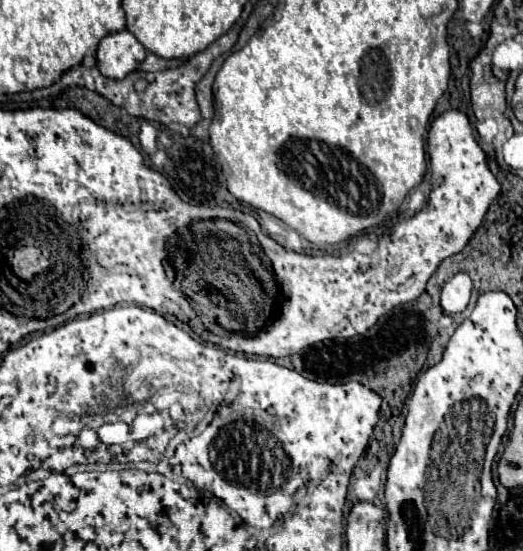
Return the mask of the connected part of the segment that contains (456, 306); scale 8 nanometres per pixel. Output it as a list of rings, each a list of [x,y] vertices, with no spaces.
[[[457,273],[453,275],[445,287],[443,287],[443,293],[441,293],[441,307],[447,311],[447,313],[459,313],[459,311],[465,311],[467,303],[469,303],[469,297],[471,297],[471,289],[473,289],[473,283],[471,283],[471,277],[467,273]]]

